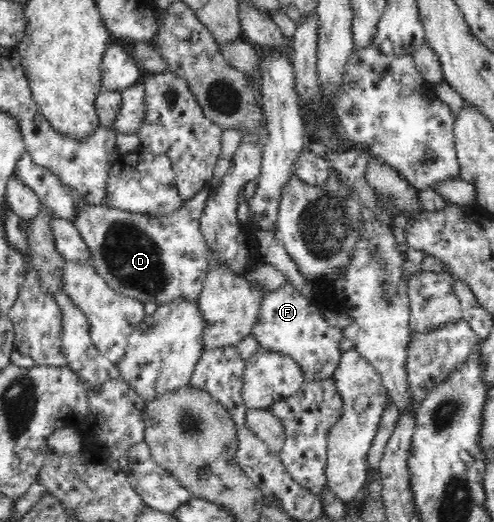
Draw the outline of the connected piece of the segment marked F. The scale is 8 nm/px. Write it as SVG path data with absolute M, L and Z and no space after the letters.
M290 282L265 296L260 319L251 329L259 347L291 357L300 366L306 382L333 377L340 356L344 353L338 348L344 342L344 337L341 329L329 326L323 319L320 307L322 298L303 296Z

